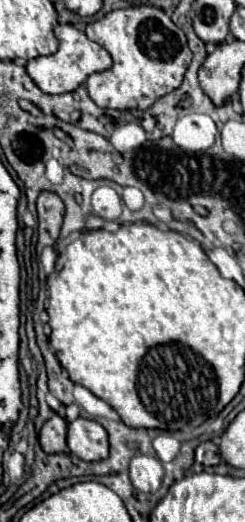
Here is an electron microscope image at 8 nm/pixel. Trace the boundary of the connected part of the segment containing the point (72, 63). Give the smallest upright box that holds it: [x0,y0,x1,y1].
[27,23,113,95]

